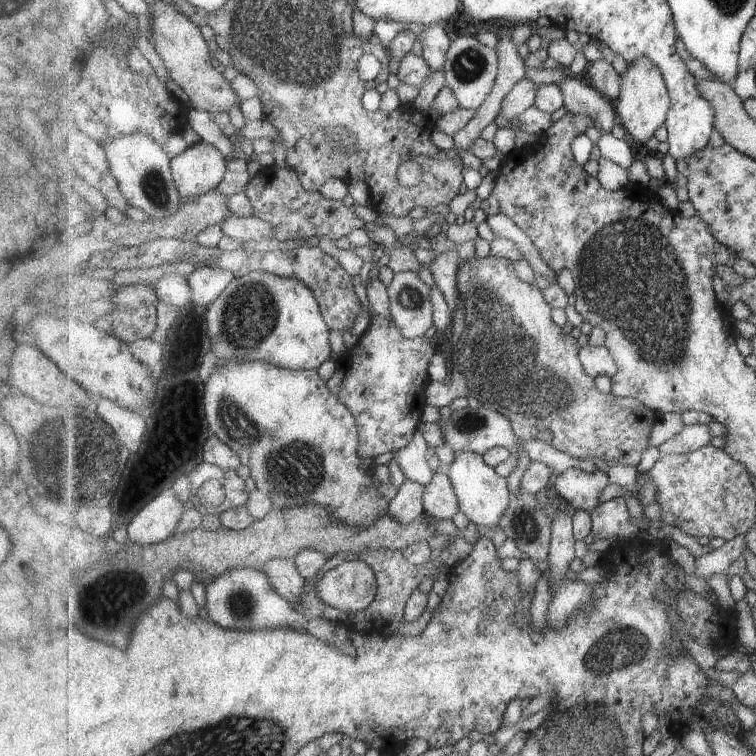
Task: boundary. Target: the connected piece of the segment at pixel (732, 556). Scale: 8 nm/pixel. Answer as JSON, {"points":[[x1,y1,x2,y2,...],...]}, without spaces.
{"points":[[739,535,735,539,726,541,723,546,695,560,697,576,708,580,710,576,727,572,729,566,737,558,741,558,743,552,747,552,747,548,746,535]]}

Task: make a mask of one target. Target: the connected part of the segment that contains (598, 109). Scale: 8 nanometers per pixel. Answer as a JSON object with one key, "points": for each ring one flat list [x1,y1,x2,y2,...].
{"points":[[570,74,561,80,559,86,564,94,567,112,592,118,603,135,610,133,620,122,615,102,594,86,579,80,579,77]]}

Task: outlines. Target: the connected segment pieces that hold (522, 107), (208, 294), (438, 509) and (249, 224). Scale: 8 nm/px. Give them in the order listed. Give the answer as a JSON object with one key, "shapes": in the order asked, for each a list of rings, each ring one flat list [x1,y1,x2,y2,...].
{"shapes":[[[527,78,515,84,503,101,500,115,496,118,497,126,505,127,509,121,535,106,539,89,540,85]],[[197,267,187,280,192,288,192,300,201,306,210,306,223,294,236,276,219,267]],[[446,471,435,473,425,487,425,514,435,519,450,519,460,511,460,502]],[[231,215,221,224,227,238,239,240,243,243,258,241,262,235,266,238,273,237,272,226,257,216,238,217]]]}

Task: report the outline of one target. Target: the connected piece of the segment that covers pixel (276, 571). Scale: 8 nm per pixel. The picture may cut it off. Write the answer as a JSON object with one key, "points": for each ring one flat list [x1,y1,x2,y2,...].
{"points":[[273,559,264,564,262,570,280,593,293,604,304,597,306,578,299,572,293,559]]}

